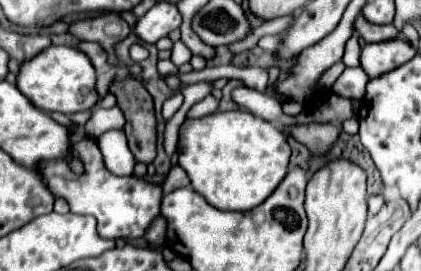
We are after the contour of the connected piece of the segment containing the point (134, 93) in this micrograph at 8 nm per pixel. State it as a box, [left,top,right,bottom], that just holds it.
[110,78,156,164]

